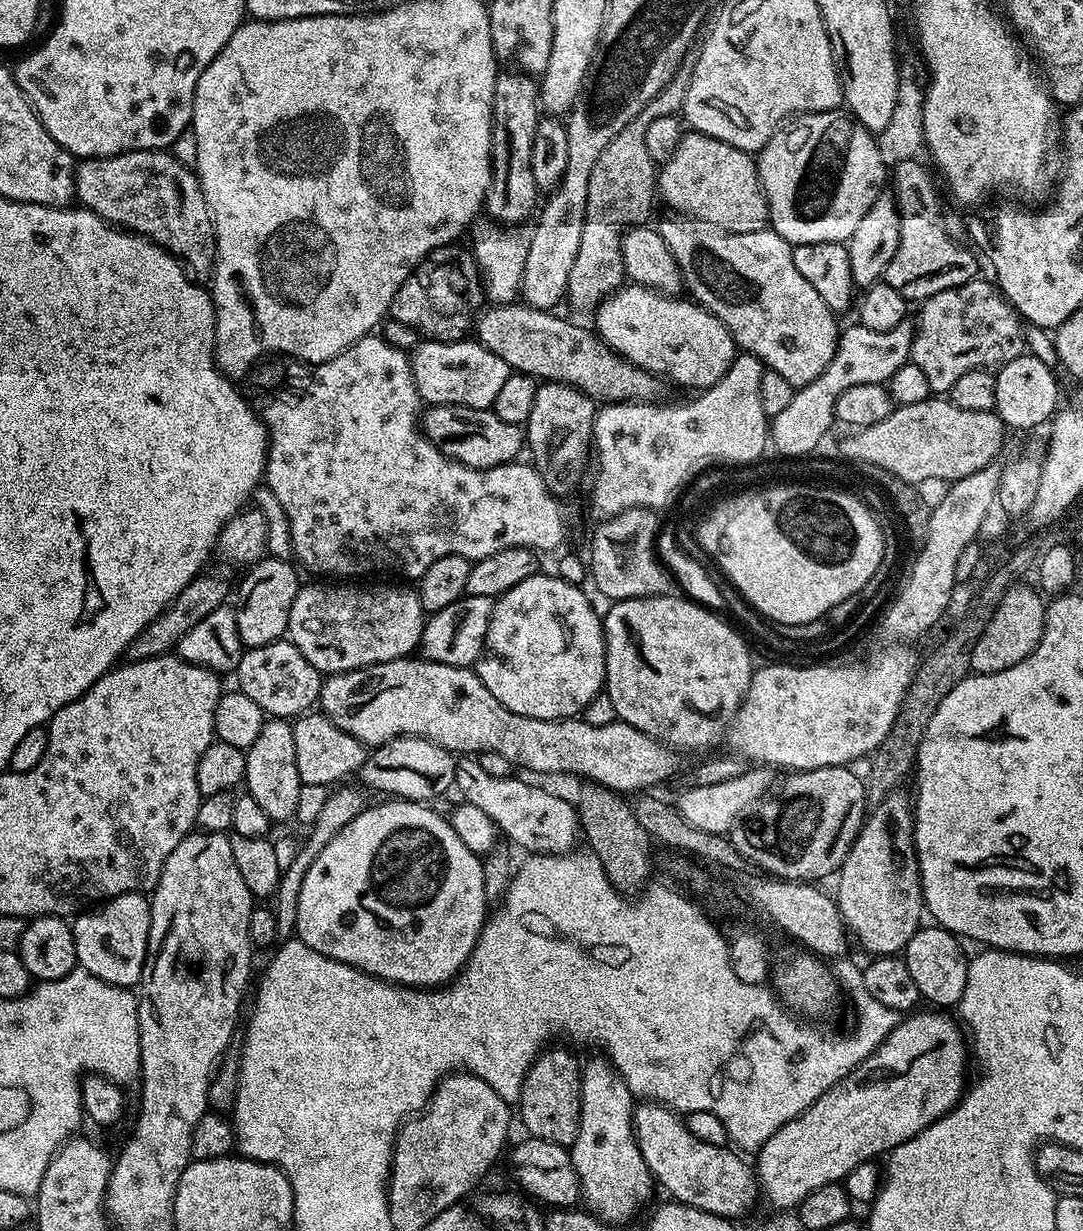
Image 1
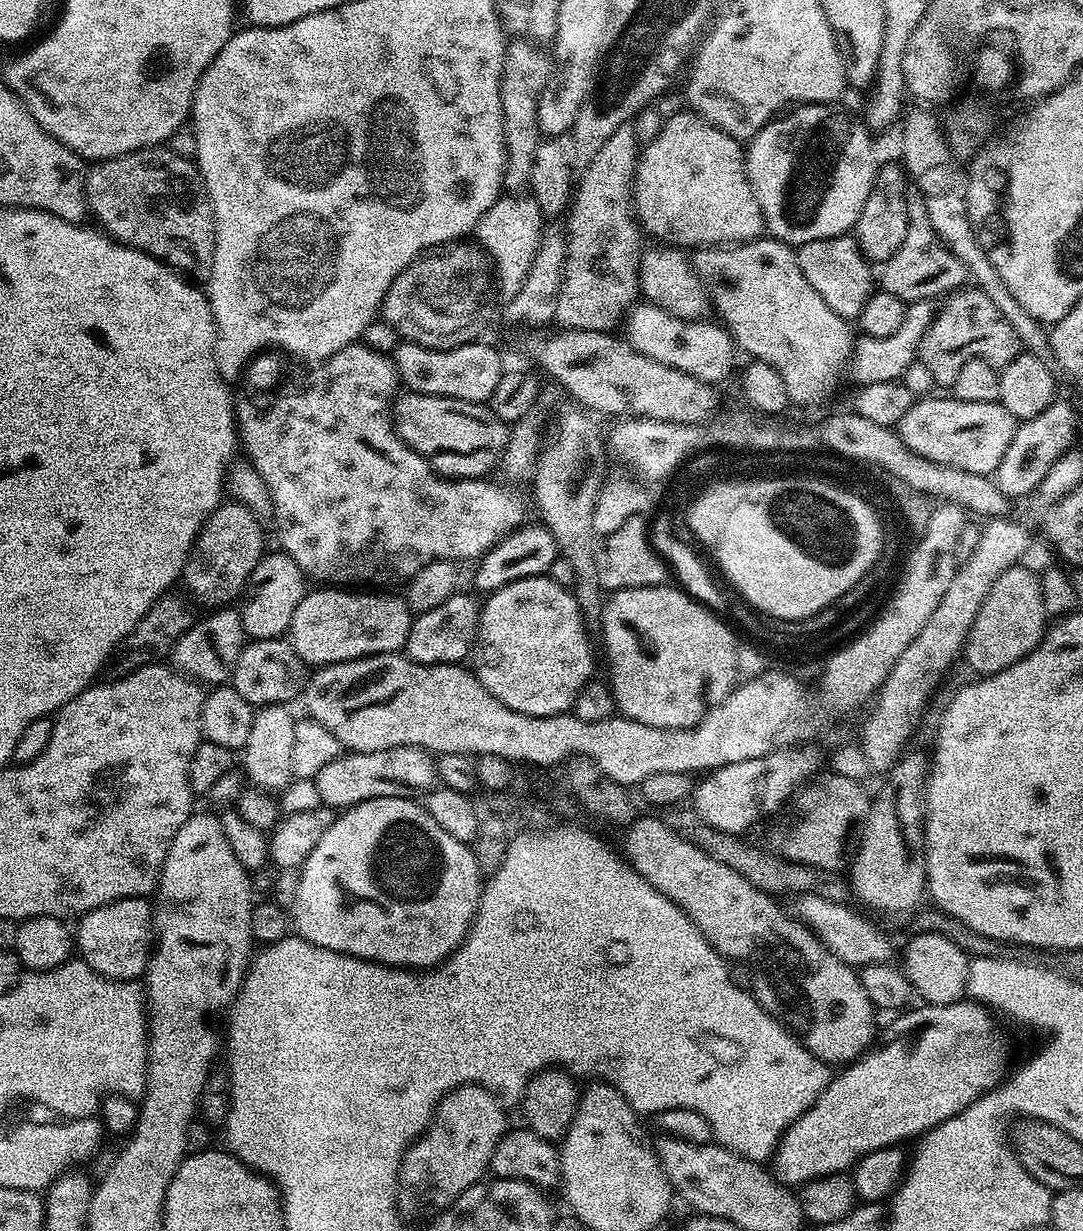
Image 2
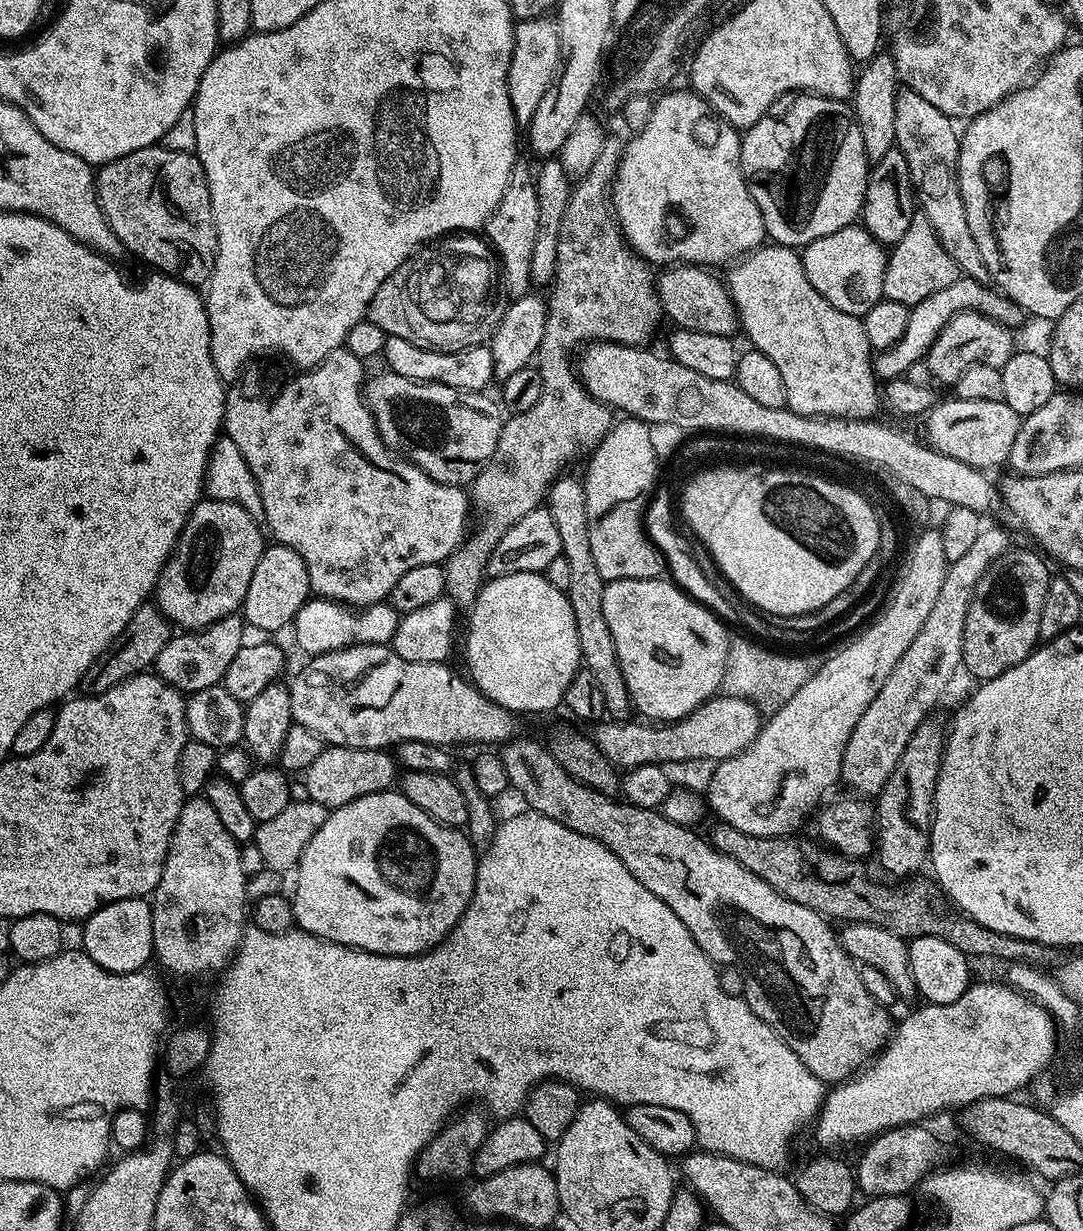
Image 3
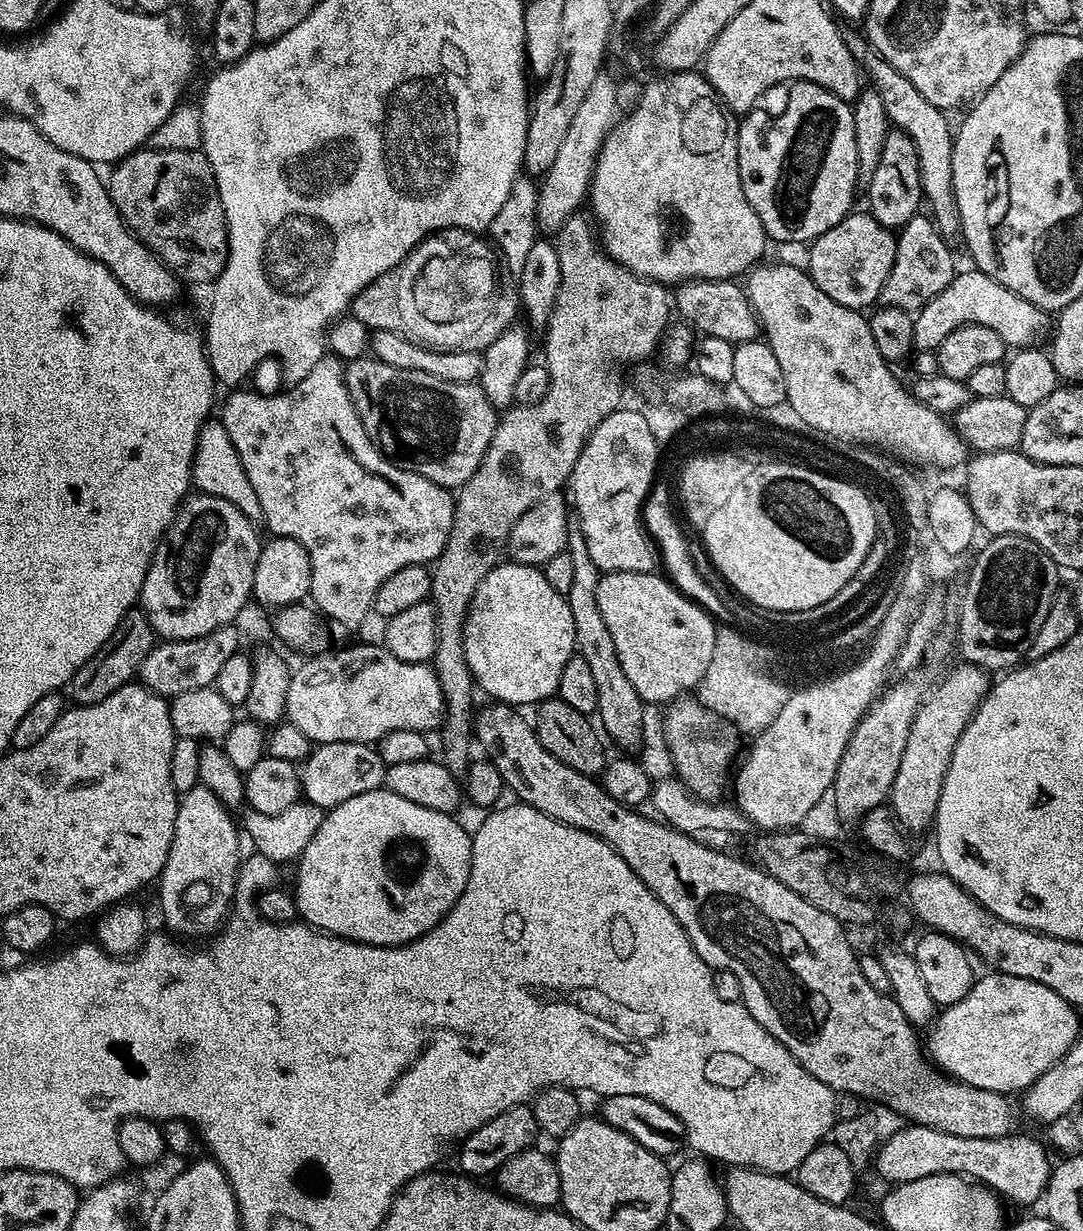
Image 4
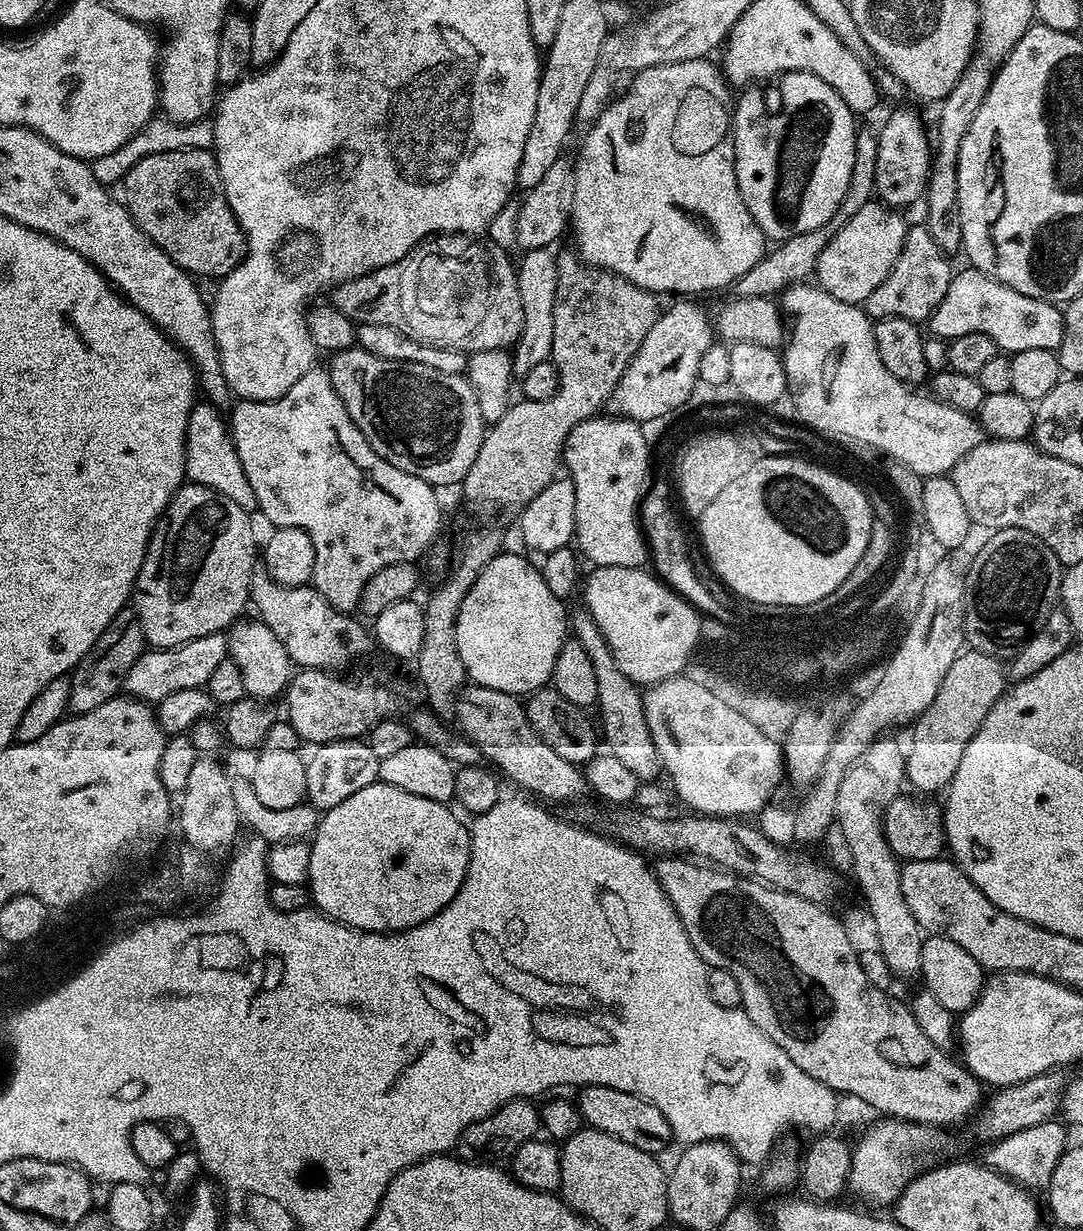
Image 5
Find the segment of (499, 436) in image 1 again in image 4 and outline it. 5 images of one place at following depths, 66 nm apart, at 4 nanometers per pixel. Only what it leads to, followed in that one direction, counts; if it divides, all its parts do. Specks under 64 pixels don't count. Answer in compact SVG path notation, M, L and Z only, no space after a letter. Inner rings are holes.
M371 355L347 361L344 381L366 434L395 463L449 490L460 489L478 470L498 419L479 383L455 384L422 370L398 370Z

